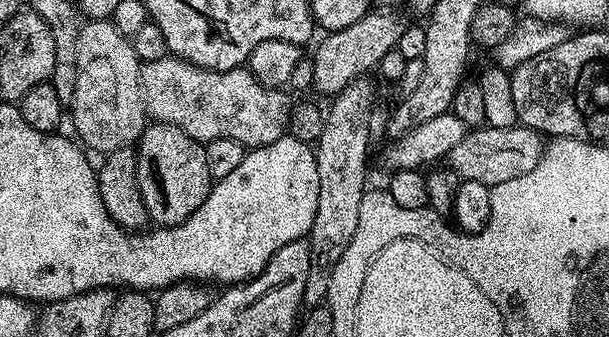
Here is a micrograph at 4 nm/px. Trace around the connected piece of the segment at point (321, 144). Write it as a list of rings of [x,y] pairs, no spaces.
[[[369,78],[354,79],[342,90],[339,95],[329,100],[330,109],[325,112],[323,132],[317,139],[314,147],[314,160],[316,161],[316,173],[320,173],[320,193],[316,197],[316,217],[312,221],[312,229],[309,233],[310,241],[310,268],[308,269],[308,281],[304,281],[303,304],[307,308],[317,307],[325,300],[328,293],[328,285],[332,278],[332,269],[336,269],[336,261],[344,254],[344,249],[352,242],[356,234],[356,221],[360,217],[360,201],[368,190],[366,183],[366,150],[372,146],[369,135],[369,115],[374,110],[374,87],[369,83]]]

